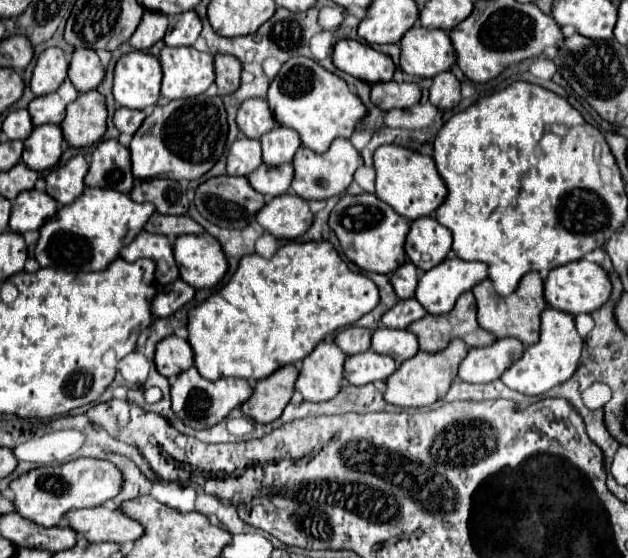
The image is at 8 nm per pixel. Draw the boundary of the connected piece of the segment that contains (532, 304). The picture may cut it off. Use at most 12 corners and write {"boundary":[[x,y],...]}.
{"boundary":[[525,273],[515,293],[489,279],[471,291],[477,321],[497,339],[539,341],[543,279]]}

